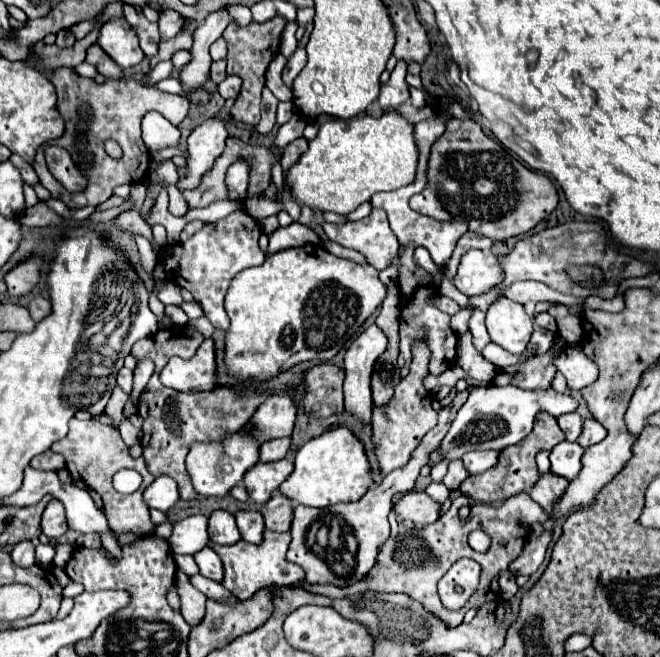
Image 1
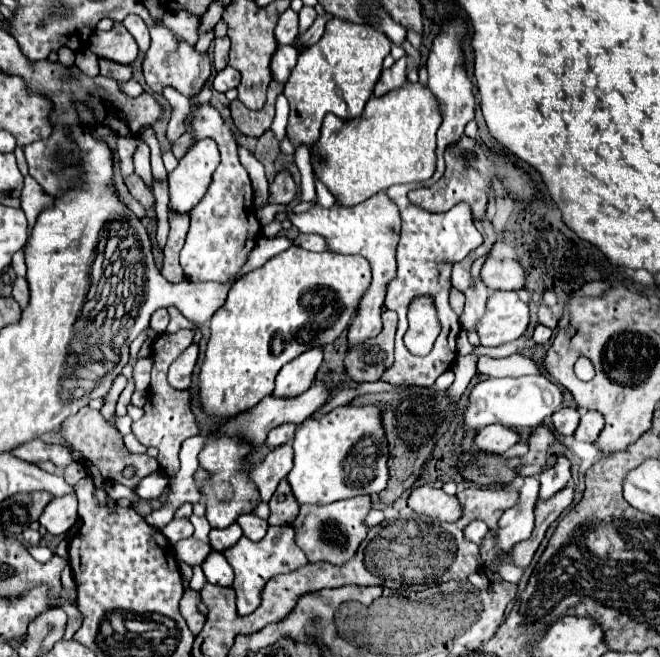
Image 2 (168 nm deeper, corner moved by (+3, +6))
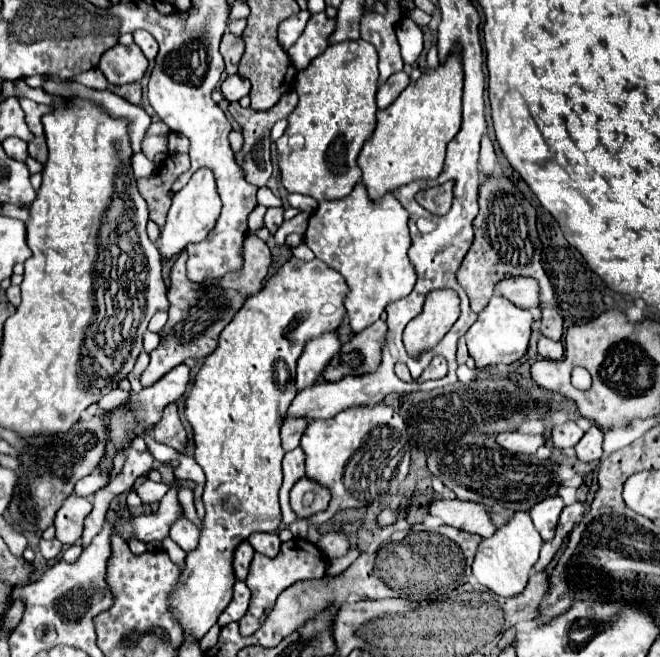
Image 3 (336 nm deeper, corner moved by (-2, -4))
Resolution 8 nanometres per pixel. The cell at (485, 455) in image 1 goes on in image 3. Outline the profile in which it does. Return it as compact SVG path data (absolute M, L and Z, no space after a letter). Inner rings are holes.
M501 432L497 434L497 442L515 454L535 454L545 444L545 438L523 432Z

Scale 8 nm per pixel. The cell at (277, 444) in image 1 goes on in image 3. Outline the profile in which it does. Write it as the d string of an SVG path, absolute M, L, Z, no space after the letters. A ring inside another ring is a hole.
M291 416L283 422L281 440L283 440L283 450L285 452L299 446L299 440L301 440L301 434L303 434L305 426L307 426L307 418L303 418L303 416Z

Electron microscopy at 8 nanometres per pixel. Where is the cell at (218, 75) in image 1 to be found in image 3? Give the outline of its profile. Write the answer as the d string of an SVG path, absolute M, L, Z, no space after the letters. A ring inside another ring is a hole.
M225 32L223 40L221 40L221 56L225 60L227 74L237 74L237 66L239 66L239 60L241 60L243 52L245 52L243 38L233 36L231 32Z

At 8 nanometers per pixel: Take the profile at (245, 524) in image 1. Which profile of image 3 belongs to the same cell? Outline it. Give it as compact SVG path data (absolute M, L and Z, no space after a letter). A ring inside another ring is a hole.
M263 532L261 534L251 534L249 536L249 544L257 552L261 552L261 554L265 554L269 558L277 556L279 554L279 548L281 548L281 540L279 540L277 534L263 534Z

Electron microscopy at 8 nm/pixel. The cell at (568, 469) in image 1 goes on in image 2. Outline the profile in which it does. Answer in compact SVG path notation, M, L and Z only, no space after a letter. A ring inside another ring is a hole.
M560 454L556 462L540 474L540 498L550 498L558 490L562 490L570 480L570 460Z

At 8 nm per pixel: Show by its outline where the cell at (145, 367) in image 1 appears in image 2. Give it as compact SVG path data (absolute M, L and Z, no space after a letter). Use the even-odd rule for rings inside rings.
M153 178L153 194L155 196L154 208L157 214L156 249L161 252L166 244L170 229L168 222L168 178L161 181Z

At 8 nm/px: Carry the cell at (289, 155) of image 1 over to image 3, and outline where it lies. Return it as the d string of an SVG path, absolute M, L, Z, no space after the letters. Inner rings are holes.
M267 208L267 214L265 214L265 228L275 234L277 228L283 224L283 208Z

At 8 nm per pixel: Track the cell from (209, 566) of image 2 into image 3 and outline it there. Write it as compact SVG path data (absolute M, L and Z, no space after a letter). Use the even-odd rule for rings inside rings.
M237 580L237 582L235 582L233 600L231 600L231 604L223 610L223 614L221 614L219 620L217 620L219 628L223 628L223 626L227 626L227 624L231 624L231 622L241 620L243 614L247 612L247 608L249 608L249 598L251 598L251 592L249 592L247 584L241 582L241 580Z

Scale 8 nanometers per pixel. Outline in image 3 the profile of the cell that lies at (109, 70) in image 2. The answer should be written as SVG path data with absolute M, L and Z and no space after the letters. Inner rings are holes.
M133 82L133 84L125 84L125 86L109 86L111 92L115 92L117 96L129 100L131 104L141 104L141 84Z

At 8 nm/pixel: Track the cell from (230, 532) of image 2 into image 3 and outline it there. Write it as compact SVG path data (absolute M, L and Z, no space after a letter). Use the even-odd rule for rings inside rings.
M243 542L239 544L239 548L235 550L235 560L233 560L233 566L235 566L235 574L237 574L237 580L245 580L247 574L249 574L249 564L253 560L253 546L249 542Z

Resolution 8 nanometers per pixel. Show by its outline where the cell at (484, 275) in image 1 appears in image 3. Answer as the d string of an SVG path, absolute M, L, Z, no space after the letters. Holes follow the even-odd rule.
M507 278L497 284L497 292L505 296L509 302L513 302L519 308L537 308L541 304L539 300L539 286L531 278Z

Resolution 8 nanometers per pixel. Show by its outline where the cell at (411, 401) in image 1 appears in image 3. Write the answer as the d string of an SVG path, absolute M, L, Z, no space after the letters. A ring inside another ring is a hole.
M433 290L425 298L423 312L411 320L403 332L405 348L417 356L433 348L459 318L459 296L455 290Z

